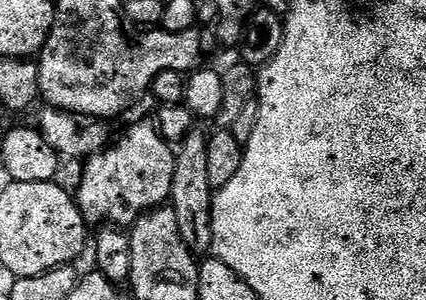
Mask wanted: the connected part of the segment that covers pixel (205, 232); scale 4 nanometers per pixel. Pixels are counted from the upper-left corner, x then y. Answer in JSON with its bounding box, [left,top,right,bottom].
[169,121,215,255]

